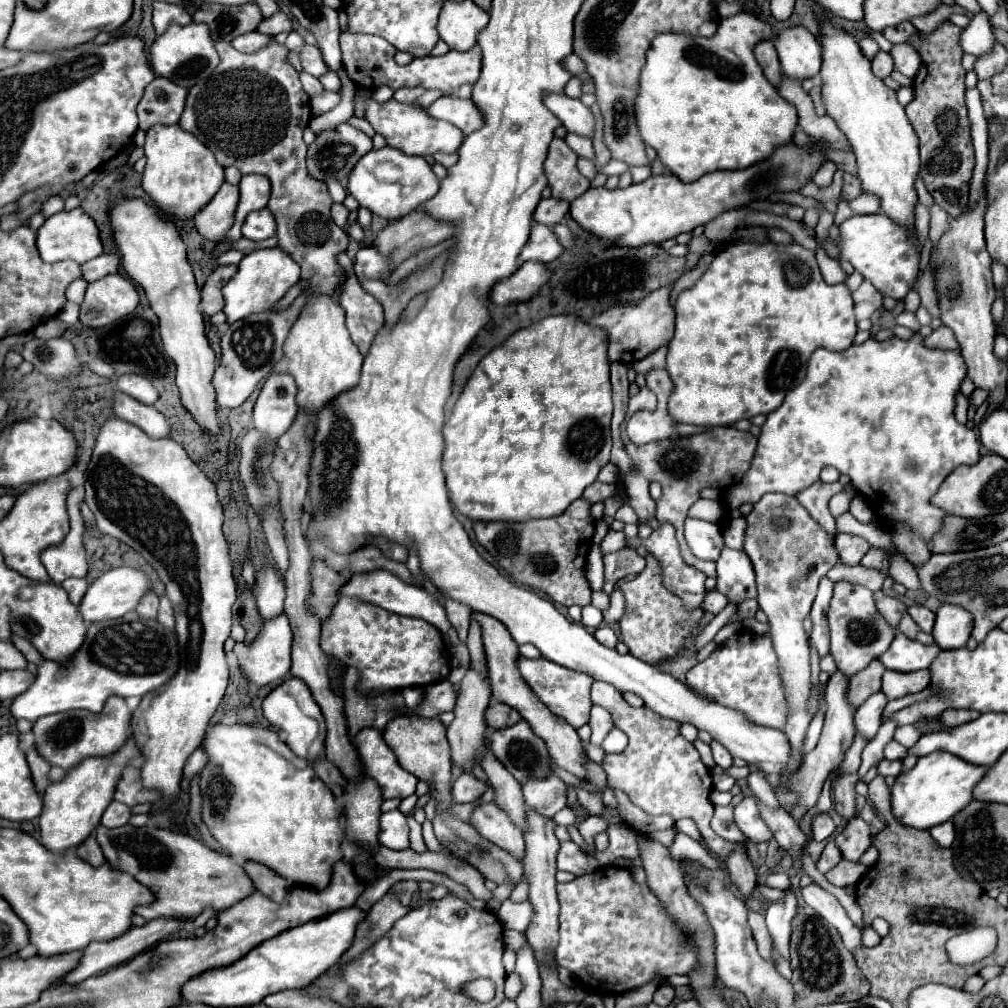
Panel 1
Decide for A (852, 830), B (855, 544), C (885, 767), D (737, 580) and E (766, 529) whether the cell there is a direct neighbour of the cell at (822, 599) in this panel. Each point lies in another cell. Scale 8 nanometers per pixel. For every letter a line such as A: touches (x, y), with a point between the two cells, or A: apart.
A: apart
B: apart
C: apart
D: apart
E: touches (815, 595)

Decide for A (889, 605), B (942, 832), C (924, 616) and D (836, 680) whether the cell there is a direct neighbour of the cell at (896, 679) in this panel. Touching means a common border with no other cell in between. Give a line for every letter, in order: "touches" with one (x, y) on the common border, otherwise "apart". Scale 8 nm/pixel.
A: apart
B: apart
C: apart
D: apart

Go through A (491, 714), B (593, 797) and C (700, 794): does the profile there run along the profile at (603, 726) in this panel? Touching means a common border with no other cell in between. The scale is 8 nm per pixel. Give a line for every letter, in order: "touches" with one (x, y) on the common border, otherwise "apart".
A: apart
B: apart
C: touches (607, 711)

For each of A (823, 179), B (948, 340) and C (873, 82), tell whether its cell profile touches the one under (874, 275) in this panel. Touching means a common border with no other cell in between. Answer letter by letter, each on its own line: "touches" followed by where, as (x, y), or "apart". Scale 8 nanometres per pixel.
A: apart
B: apart
C: touches (897, 223)

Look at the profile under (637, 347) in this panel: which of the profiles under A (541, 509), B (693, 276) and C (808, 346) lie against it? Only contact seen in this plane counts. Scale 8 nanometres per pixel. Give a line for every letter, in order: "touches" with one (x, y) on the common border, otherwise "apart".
A: touches (604, 338)
B: touches (669, 297)
C: touches (673, 324)

